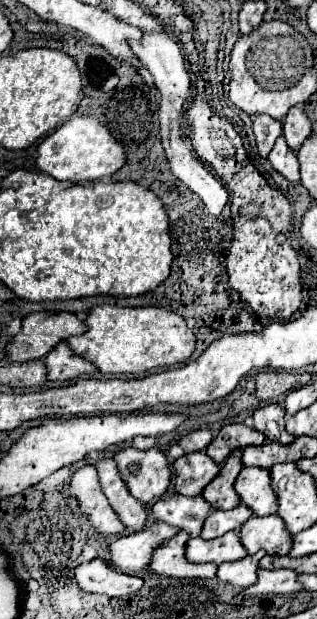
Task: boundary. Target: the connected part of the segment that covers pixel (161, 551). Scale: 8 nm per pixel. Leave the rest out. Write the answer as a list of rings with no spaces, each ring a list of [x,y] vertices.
[[[180,530],[170,542],[164,542],[154,550],[150,560],[150,570],[160,576],[170,578],[214,578],[216,576],[216,564],[192,564],[184,558],[184,548],[188,542],[186,530]]]

